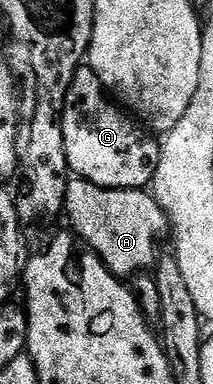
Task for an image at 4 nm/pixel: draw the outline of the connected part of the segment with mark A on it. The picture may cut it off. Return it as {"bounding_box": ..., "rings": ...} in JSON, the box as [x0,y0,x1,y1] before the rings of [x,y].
{"bounding_box":[63,179,167,279],"rings":[[[80,179],[70,180],[63,213],[73,220],[72,232],[89,244],[86,246],[105,262],[105,266],[117,277],[129,279],[154,264],[157,240],[164,229],[166,232],[167,218],[152,192],[145,189],[116,190],[117,205],[109,205],[109,197],[110,190]]]}

